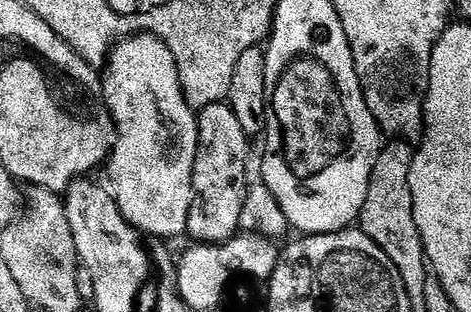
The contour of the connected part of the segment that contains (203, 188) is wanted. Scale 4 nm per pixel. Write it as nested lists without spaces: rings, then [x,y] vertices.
[[[226,101],[214,102],[198,111],[199,119],[199,151],[193,168],[193,191],[191,211],[187,221],[186,233],[195,237],[199,244],[227,242],[241,230],[241,208],[245,208],[245,196],[249,189],[247,182],[247,161],[251,158],[251,146],[248,134],[241,128],[241,123],[234,115],[233,108]]]

